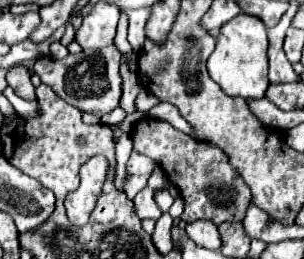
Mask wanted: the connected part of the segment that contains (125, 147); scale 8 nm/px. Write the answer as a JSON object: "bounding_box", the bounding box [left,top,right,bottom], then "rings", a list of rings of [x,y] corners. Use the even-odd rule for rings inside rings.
{"bounding_box":[116,135,132,189],"rings":[[[122,135],[116,143],[116,161],[118,161],[118,169],[116,169],[116,187],[122,189],[122,181],[126,175],[126,161],[132,153],[132,141],[130,135]]]}

